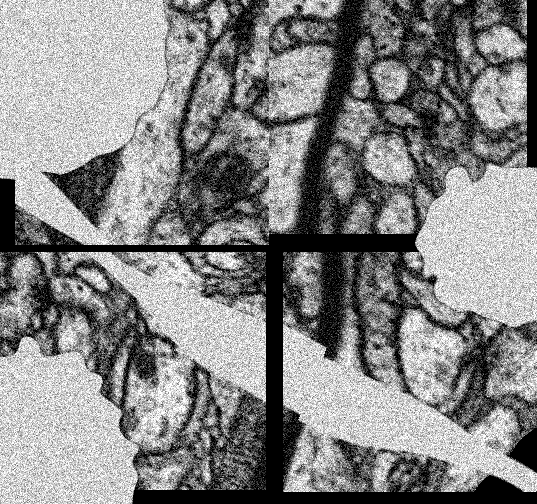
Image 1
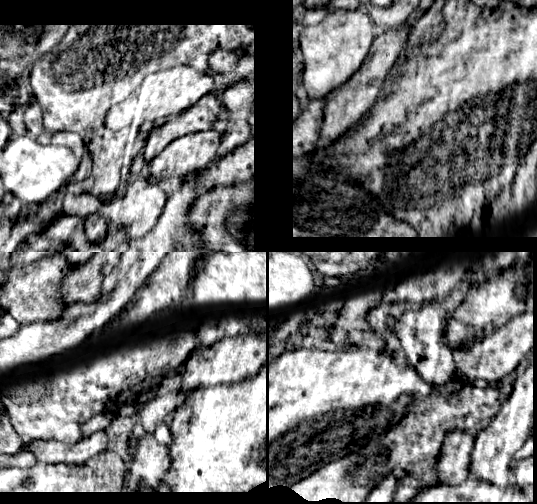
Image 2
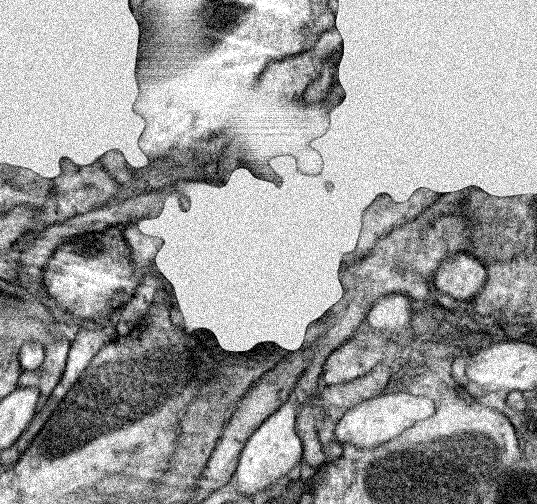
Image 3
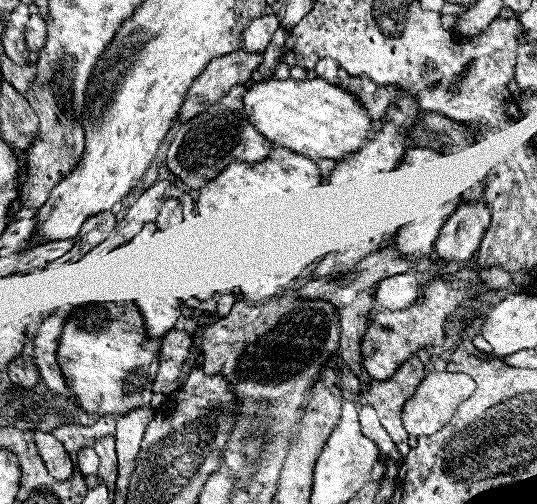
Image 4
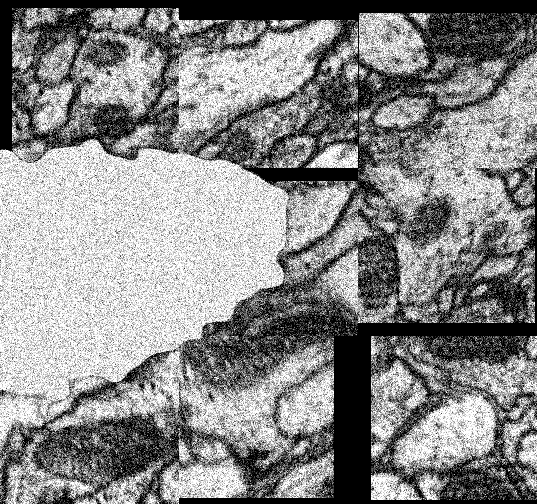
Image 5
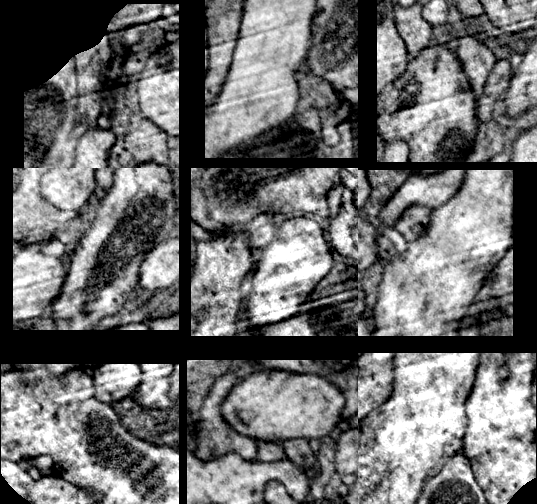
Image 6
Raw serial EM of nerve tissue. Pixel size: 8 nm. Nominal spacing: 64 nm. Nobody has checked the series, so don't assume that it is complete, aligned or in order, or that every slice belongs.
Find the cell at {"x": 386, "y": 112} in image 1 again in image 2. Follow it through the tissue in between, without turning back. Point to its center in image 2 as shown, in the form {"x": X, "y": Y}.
{"x": 97, "y": 229}

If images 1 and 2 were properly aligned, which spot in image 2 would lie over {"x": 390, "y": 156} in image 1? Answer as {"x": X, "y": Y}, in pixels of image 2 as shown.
{"x": 138, "y": 205}

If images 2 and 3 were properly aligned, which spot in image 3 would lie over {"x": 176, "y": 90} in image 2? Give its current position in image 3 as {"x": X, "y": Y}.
{"x": 368, "y": 420}

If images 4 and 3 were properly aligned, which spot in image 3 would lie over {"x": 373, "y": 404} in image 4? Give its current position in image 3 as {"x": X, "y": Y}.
{"x": 316, "y": 407}

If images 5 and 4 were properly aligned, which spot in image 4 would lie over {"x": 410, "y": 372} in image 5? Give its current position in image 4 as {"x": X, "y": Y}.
{"x": 329, "y": 288}

